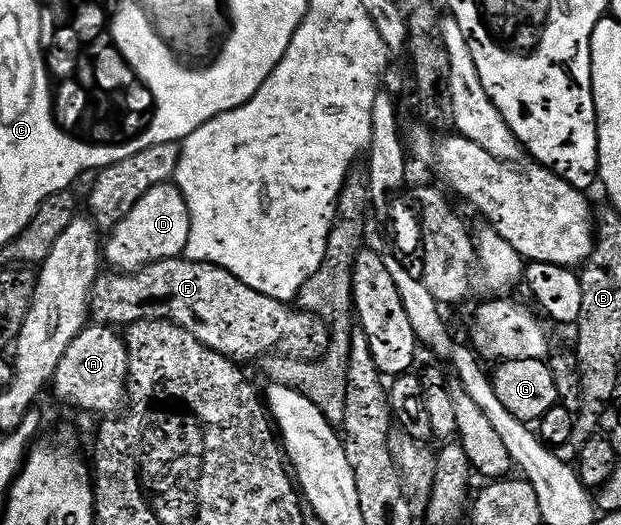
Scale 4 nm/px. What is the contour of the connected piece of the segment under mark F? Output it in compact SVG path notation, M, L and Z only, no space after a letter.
M186 256L158 261L136 273L104 272L91 292L90 316L94 324L112 327L130 327L136 321L172 321L205 347L236 363L258 362L276 350L289 357L317 361L331 346L331 328L317 315L261 295L229 271L189 261Z

